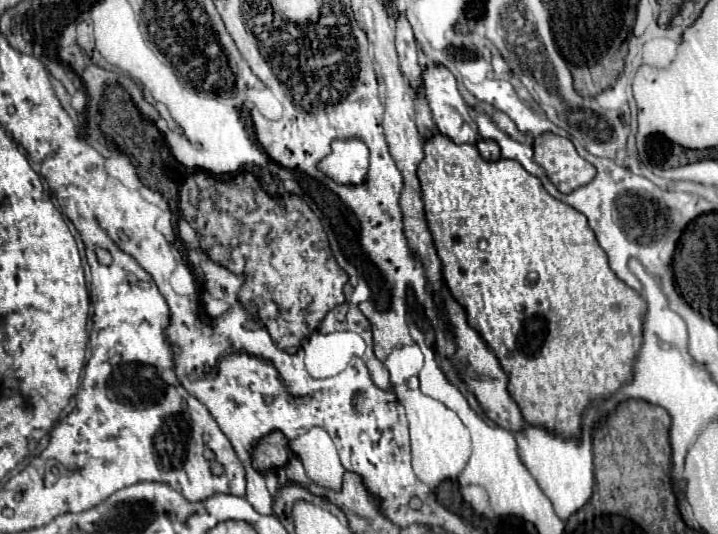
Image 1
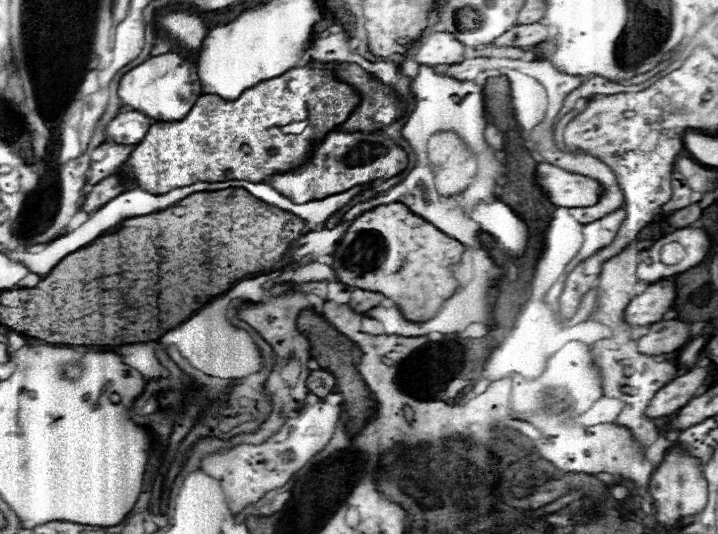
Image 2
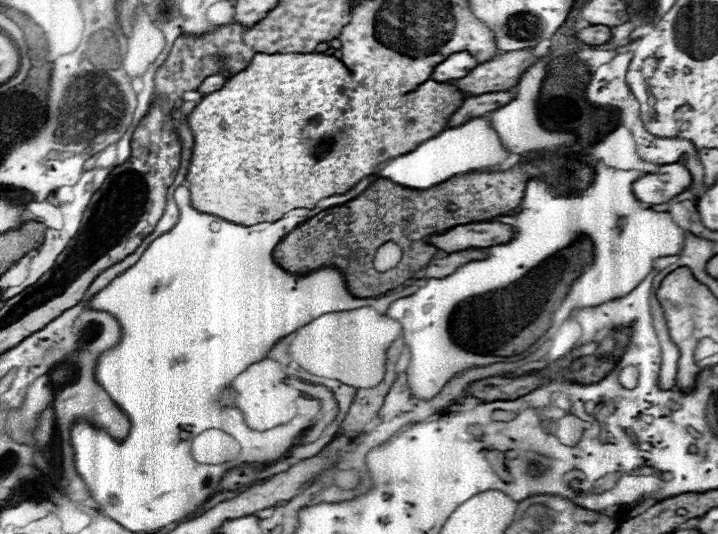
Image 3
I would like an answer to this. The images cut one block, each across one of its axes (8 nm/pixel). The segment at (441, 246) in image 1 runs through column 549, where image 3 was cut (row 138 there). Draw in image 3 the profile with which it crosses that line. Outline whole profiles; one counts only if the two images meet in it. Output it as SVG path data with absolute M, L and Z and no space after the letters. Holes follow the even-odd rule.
M300 52L256 54L244 72L230 76L220 90L210 92L208 96L202 96L200 104L186 118L188 128L194 134L192 160L190 160L188 174L186 174L186 186L190 190L192 206L198 212L214 214L214 216L220 216L220 218L234 222L234 224L258 224L260 220L280 220L290 210L314 208L322 198L348 192L362 178L376 172L376 168L380 164L386 164L388 160L392 160L396 156L408 154L418 144L422 144L424 140L438 136L446 128L448 116L452 116L452 112L456 112L456 108L460 106L460 100L466 98L466 94L456 92L452 86L448 86L444 82L434 82L434 80L426 80L416 90L398 96L390 96L386 90L381 90L381 83L377 84L379 85L374 85L373 80L370 83L364 73L361 75L360 73L348 72L348 68L344 68L344 64L338 58L328 56L328 54L300 54Z

